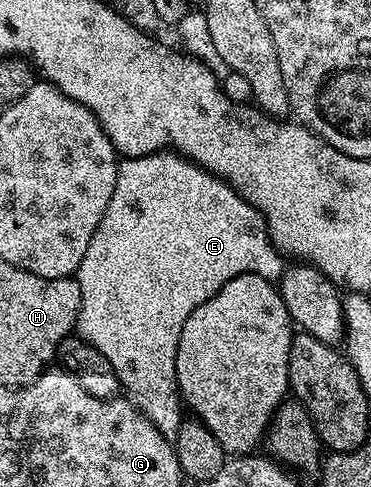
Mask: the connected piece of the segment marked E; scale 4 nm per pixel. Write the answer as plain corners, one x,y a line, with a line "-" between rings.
161,152
146,154
137,158
124,158
116,168
116,183
114,196
110,196
110,204
106,204
106,212
102,212
102,220
98,228
94,228
94,236
90,236
90,248
86,248
86,256
82,256
82,264
76,269
75,280
80,285
80,315
76,317
75,329
79,337
84,338
106,360
110,360
110,368
118,376
123,393
132,401
143,414
155,424
166,436
174,436
180,430
182,421
182,402
176,389
176,357
178,356
178,336
182,336
182,324
198,308
198,304
206,304
210,296
214,296
234,276
239,274
257,274
269,280
279,279
286,269
285,255
281,254
272,244
272,237
268,235
268,223
260,211
254,209
250,203
241,198
233,187
222,178
216,177
208,170
201,168
197,162
183,158
175,152

